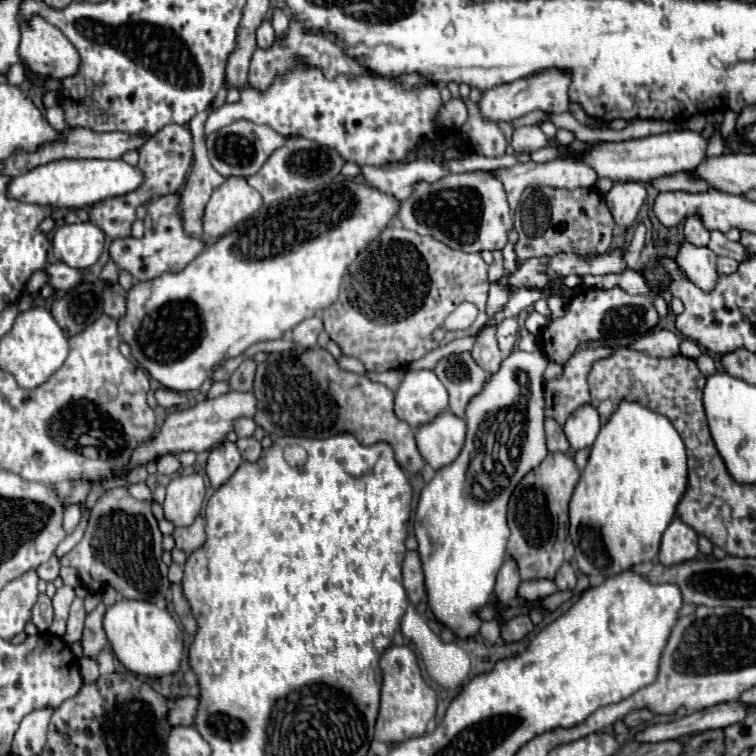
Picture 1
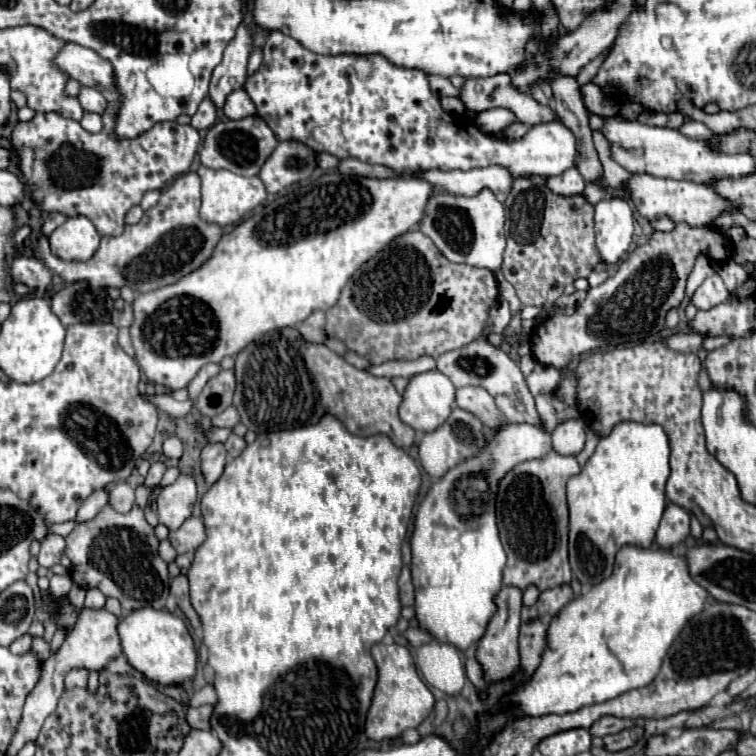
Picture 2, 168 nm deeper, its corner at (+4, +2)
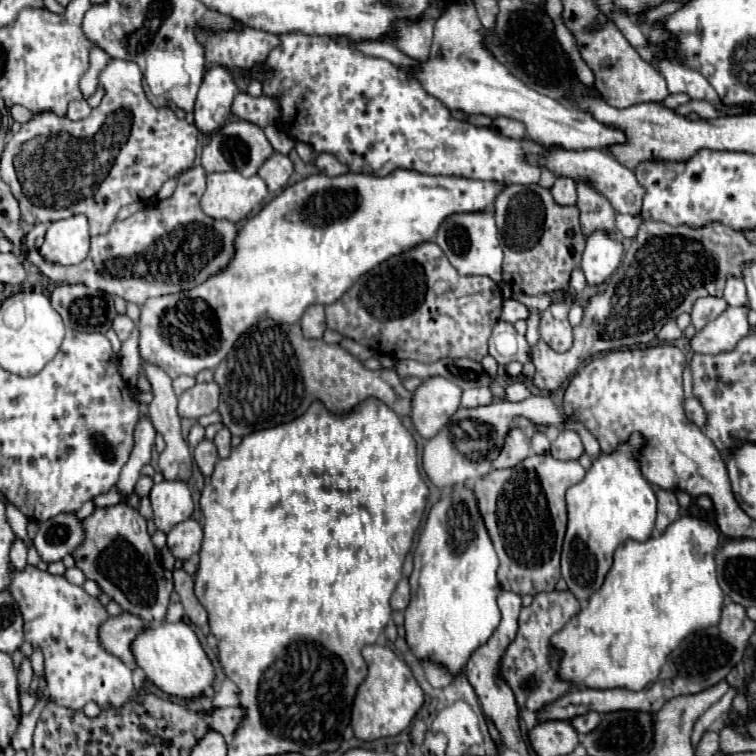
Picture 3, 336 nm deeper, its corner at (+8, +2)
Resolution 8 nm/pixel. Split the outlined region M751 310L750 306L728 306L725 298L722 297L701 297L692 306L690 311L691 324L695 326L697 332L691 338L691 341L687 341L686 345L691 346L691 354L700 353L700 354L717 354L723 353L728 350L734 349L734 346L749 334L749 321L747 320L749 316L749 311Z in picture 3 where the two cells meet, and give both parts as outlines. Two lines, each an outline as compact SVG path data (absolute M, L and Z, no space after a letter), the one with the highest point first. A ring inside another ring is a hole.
M701 297L692 306L690 311L691 324L696 330L702 330L715 318L719 317L728 308L725 298L722 297Z
M728 306L719 317L708 322L702 330L698 330L696 334L691 338L691 341L687 341L686 345L691 346L691 354L717 354L723 353L728 350L734 349L734 346L749 334L749 321L747 320L749 316L750 306Z

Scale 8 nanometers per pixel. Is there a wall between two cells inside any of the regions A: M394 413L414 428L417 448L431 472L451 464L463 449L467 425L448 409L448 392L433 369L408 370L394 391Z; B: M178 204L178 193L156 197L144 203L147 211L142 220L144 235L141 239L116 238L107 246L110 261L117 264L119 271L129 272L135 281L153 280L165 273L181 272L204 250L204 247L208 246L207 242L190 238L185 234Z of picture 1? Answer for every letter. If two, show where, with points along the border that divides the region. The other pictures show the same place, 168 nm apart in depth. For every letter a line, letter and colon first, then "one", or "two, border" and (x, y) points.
A: two, border (447, 409), (441, 411), (429, 421), (421, 423), (414, 429)
B: one

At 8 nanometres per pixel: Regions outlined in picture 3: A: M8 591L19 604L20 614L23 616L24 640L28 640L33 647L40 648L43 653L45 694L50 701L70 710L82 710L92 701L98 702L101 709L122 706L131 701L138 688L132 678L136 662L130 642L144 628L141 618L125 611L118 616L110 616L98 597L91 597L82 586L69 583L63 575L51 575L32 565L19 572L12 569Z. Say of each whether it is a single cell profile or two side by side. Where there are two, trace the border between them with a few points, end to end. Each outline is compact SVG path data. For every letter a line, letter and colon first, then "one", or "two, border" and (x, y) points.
A: two, border (109, 615), (98, 626), (98, 642), (108, 653), (118, 657), (131, 669)

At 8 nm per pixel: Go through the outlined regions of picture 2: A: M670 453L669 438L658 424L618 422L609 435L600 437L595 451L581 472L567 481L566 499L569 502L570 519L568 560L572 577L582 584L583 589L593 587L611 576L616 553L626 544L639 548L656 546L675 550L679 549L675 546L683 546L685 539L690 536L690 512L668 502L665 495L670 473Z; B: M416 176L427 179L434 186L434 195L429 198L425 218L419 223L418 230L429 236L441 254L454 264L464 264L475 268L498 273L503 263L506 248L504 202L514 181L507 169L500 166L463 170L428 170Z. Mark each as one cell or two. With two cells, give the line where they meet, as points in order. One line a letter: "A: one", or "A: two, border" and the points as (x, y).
A: two, border (668, 502), (664, 507), (656, 529), (655, 545)
B: two, border (435, 192), (441, 190), (471, 196), (486, 188), (503, 203)

